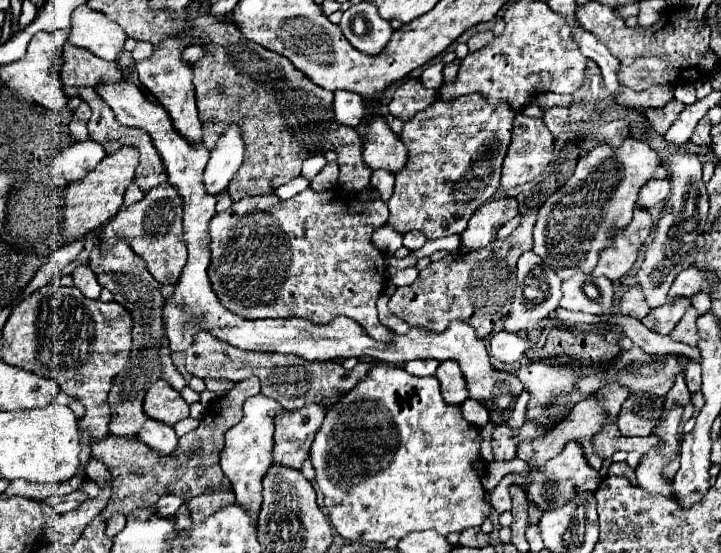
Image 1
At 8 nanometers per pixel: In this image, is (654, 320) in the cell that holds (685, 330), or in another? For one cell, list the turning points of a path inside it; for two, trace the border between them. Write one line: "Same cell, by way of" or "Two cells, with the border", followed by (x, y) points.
Two cells, with the border (670, 336), (671, 331), (683, 318), (685, 311), (692, 306)

